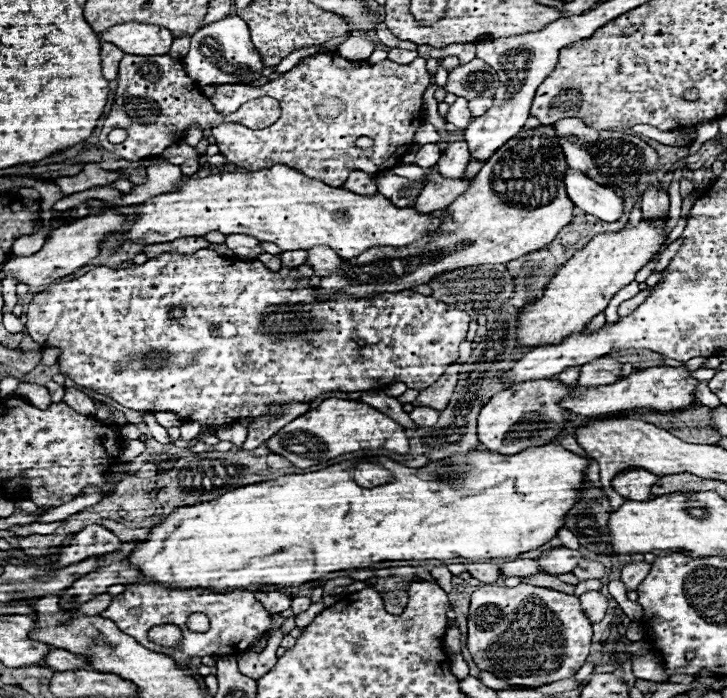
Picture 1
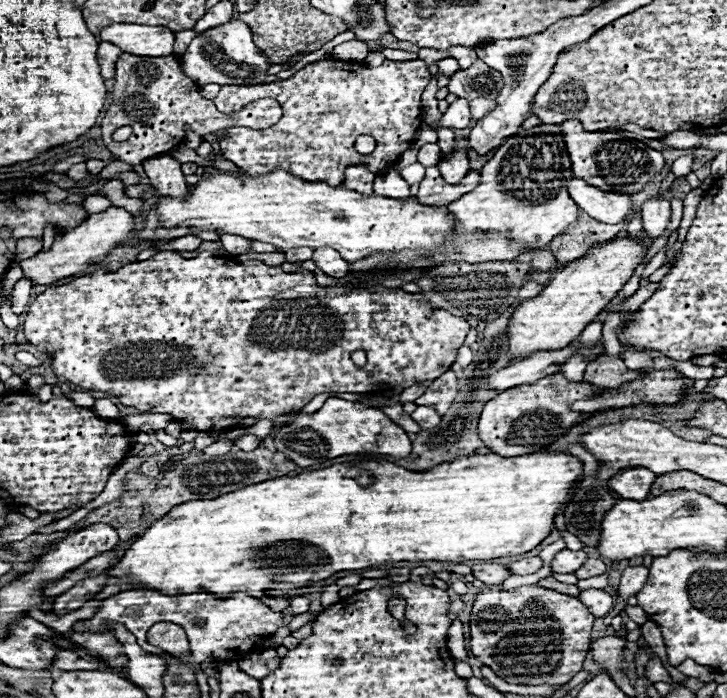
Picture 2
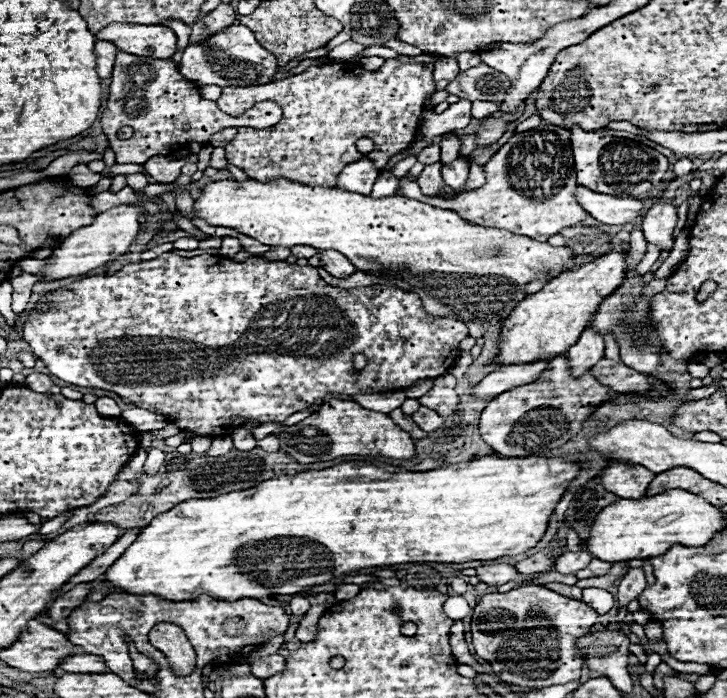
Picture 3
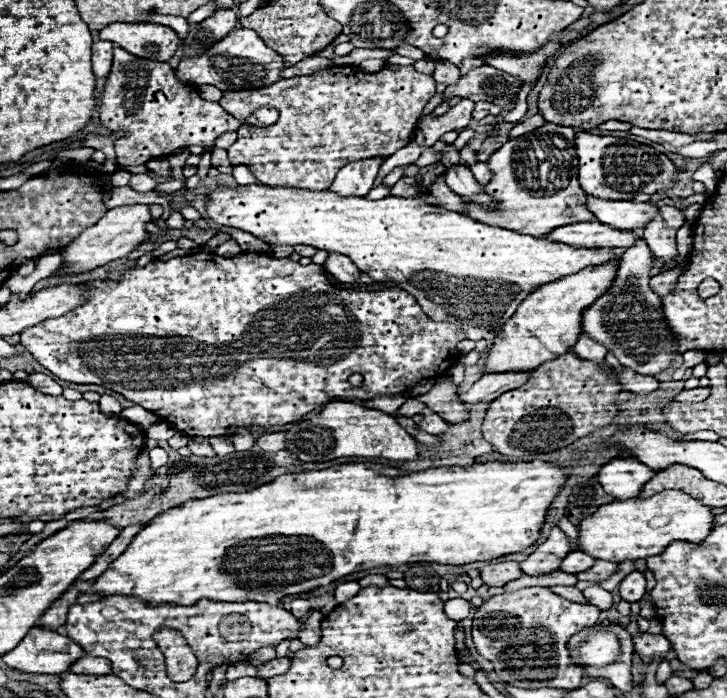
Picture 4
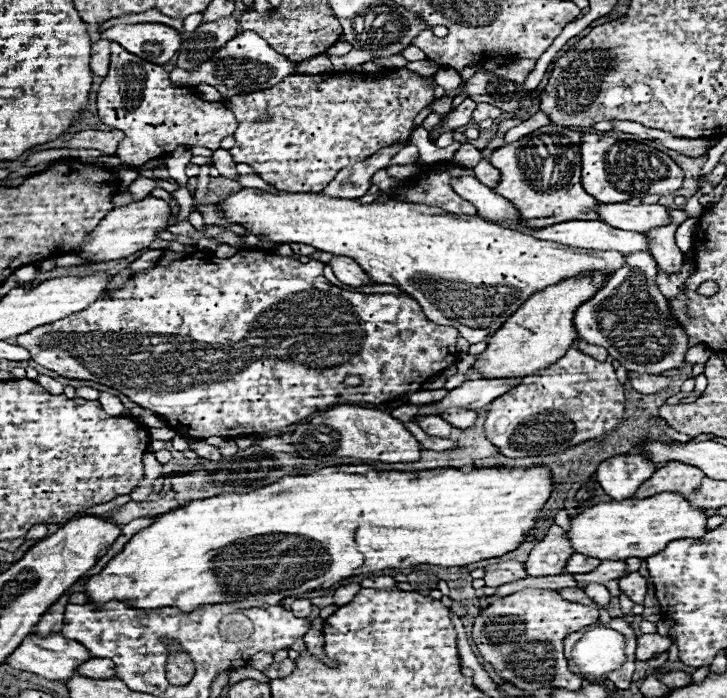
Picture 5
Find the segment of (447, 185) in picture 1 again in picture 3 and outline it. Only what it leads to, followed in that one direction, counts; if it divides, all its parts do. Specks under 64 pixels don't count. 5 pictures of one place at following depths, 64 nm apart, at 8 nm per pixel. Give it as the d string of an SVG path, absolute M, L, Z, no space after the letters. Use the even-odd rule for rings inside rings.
M440 162L426 166L416 182L420 184L420 190L424 196L442 196L442 192L446 192L450 196L458 196L456 190L450 190L450 186L444 184L444 180L440 176ZM472 166L470 168L470 176L468 176L468 180L466 180L466 184L462 188L464 188L464 192L480 188L484 184L484 180L486 178L484 178L484 172L482 172L482 166Z

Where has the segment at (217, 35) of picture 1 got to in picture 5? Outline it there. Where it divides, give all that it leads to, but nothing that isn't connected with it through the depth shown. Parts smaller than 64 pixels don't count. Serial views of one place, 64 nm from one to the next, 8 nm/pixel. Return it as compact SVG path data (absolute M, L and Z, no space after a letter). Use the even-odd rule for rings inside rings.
M242 30L242 32L236 34L232 40L228 40L220 50L216 50L210 60L204 60L194 72L188 72L188 70L182 70L182 68L174 68L174 70L170 72L170 78L172 78L176 84L182 84L182 86L210 84L210 86L214 86L224 98L230 98L230 96L242 94L242 92L256 92L256 90L272 88L274 84L278 84L278 82L282 82L286 76L290 76L294 68L296 68L294 62L290 62L286 56L274 52L274 50L266 44L266 40L262 40L256 32Z

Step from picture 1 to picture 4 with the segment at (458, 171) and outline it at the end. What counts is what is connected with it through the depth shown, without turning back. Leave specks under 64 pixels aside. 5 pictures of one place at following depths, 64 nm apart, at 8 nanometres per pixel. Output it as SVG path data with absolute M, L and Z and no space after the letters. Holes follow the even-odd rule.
M456 164L456 166L446 168L444 180L460 196L468 196L472 200L478 200L478 204L492 204L490 196L486 196L482 192L482 186L474 180L474 176L472 176L472 172L470 172L468 166Z

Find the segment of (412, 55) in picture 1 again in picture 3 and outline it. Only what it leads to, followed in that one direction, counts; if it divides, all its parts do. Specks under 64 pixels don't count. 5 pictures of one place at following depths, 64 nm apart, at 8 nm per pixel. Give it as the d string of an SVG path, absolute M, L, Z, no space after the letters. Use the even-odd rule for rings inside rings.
M370 46L366 47L364 49L362 57L368 57L368 56L379 56L387 59L396 59L399 54L392 50L391 48L385 47L385 46Z

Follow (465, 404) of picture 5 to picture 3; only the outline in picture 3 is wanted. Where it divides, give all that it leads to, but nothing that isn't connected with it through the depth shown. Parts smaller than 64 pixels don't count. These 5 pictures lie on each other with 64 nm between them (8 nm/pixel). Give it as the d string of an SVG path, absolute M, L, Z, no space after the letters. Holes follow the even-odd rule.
M550 358L546 360L536 360L530 364L510 364L510 366L502 366L500 370L488 374L476 388L474 388L474 396L476 398L494 398L518 384L530 384L534 380L538 380L538 376L546 370Z

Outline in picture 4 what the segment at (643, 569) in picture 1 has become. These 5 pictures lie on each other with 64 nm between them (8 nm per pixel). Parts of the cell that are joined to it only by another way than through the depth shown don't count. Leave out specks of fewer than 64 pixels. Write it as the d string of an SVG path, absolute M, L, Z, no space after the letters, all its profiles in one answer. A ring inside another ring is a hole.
M632 572L632 574L628 574L628 576L620 582L618 592L620 592L620 598L626 600L626 602L638 602L638 600L642 600L642 596L644 596L644 592L646 592L644 574L642 574L642 572Z

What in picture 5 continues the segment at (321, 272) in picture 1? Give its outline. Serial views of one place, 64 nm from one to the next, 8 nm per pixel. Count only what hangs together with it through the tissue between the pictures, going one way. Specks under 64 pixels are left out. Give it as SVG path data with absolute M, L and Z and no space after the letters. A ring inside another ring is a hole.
M332 256L332 260L328 264L332 266L336 278L342 284L348 284L348 286L372 284L372 280L368 278L368 274L362 272L362 268L358 268L358 264L354 264L354 260L350 260L348 256Z

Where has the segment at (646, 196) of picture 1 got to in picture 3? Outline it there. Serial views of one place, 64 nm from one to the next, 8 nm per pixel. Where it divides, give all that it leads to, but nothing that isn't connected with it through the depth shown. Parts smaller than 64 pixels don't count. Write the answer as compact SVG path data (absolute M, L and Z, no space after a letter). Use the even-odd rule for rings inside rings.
M654 202L642 218L642 230L644 236L650 244L658 244L662 246L662 250L670 250L674 240L672 240L672 232L674 226L678 222L676 216L676 208L672 204L664 204L664 202Z

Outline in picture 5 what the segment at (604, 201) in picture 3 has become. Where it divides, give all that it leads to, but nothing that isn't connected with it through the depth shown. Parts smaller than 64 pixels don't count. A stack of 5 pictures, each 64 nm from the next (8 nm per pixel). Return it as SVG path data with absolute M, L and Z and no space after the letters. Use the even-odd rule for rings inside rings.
M628 202L618 204L598 204L596 212L602 222L630 232L648 232L656 226L670 224L668 212L660 204L638 204L632 206Z

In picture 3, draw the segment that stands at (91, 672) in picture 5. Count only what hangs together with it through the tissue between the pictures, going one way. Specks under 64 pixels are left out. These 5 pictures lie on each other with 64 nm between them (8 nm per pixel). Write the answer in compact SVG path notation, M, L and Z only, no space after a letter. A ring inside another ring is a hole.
M78 652L78 654L68 656L68 658L60 664L60 668L62 668L64 672L84 672L84 674L88 674L88 672L92 672L92 674L106 672L104 660L102 660L100 656L90 656L90 654L86 654L86 652Z

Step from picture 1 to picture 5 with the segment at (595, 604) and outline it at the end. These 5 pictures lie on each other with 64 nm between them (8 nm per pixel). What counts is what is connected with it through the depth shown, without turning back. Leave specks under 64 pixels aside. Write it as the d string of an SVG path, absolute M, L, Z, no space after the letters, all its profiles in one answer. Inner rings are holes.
M588 584L588 586L584 588L584 592L586 592L586 596L592 598L598 606L608 606L608 602L610 602L610 592L608 592L606 586L602 586L602 584Z

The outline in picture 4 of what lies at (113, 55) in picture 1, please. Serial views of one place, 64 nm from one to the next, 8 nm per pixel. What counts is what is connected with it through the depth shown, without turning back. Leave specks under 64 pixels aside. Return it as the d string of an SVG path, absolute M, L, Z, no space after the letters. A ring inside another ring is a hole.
M98 40L92 46L92 68L98 78L108 78L110 68L112 68L112 50L114 44L108 40Z

